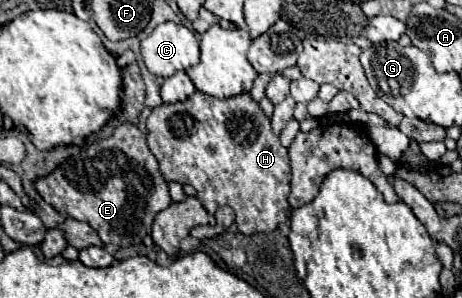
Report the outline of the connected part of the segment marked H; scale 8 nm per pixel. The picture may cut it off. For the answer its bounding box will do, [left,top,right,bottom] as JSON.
[147,93,289,235]

